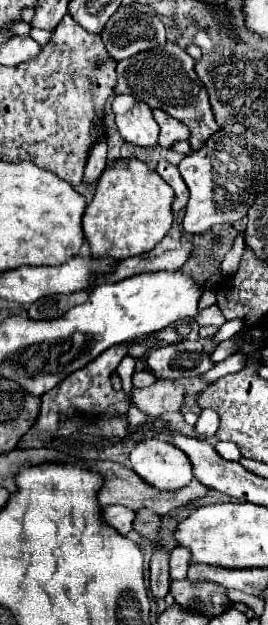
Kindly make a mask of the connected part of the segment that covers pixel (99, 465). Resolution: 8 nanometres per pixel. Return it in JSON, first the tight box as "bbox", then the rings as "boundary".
{"bbox":[90,462,208,516],"boundary":[[[94,462],[94,464],[90,464],[90,468],[96,470],[96,472],[100,472],[104,476],[104,486],[102,486],[102,490],[98,494],[98,502],[100,502],[102,508],[110,506],[110,504],[122,504],[122,506],[132,508],[132,510],[150,508],[156,514],[164,516],[172,508],[180,508],[180,506],[184,506],[188,502],[194,502],[198,498],[204,498],[208,494],[208,490],[196,478],[192,478],[192,482],[188,486],[184,486],[184,490],[178,490],[178,492],[166,492],[166,490],[162,490],[160,492],[158,488],[154,488],[154,486],[146,484],[142,478],[138,478],[138,474],[134,470],[130,470],[130,468],[122,466],[122,464],[116,464],[116,462]]]}

